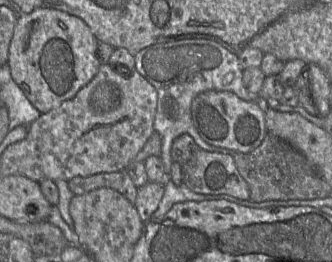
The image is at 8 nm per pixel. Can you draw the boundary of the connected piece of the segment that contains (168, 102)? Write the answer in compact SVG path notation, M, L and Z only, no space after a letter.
M182 39L159 42L139 51L135 56L135 70L139 72L157 91L157 108L154 117L154 131L162 139L160 158L166 172L166 180L171 171L173 141L183 134L193 138L198 147L207 152L228 154L237 152L208 144L194 127L191 105L196 96L206 91L229 91L240 99L258 101L259 96L250 93L243 84L243 69L238 56L220 44L206 39Z

